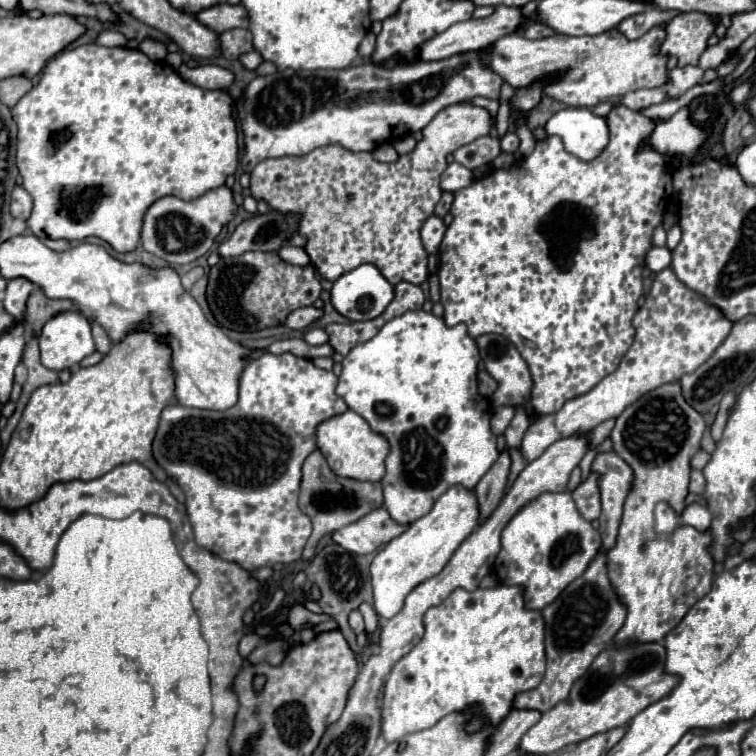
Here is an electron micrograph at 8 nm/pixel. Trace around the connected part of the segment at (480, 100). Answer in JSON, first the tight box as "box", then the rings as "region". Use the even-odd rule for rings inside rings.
{"box":[470,97,499,121],"region":[[[476,97],[470,101],[471,104],[475,106],[480,106],[489,111],[493,120],[495,121],[495,117],[497,117],[498,109],[499,109],[499,101],[491,100],[483,97]]]}

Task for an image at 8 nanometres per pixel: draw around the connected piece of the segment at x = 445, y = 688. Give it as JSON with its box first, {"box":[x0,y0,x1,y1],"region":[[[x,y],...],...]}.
{"box":[382,585,544,743],"region":[[[496,585],[490,589],[480,589],[480,593],[478,589],[456,589],[440,605],[426,611],[424,637],[390,671],[382,699],[382,737],[386,743],[394,743],[408,733],[416,733],[430,723],[440,721],[444,715],[458,711],[472,715],[470,723],[466,723],[464,727],[466,733],[476,733],[490,723],[492,727],[496,727],[510,713],[512,701],[518,693],[538,687],[544,677],[544,663],[544,621],[540,611],[524,609],[524,597],[520,587]]]}

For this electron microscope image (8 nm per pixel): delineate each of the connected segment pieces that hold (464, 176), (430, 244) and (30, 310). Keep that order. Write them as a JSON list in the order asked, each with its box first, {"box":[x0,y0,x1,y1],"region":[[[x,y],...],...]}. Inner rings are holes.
[{"box":[440,161,474,193],"region":[[[454,161],[454,163],[450,163],[448,169],[442,173],[442,177],[440,177],[440,189],[442,189],[442,191],[456,193],[458,189],[468,187],[472,181],[474,181],[472,171]]]},{"box":[422,215,446,255],"region":[[[432,215],[426,219],[426,223],[422,225],[422,245],[428,255],[438,253],[438,247],[440,247],[444,233],[446,233],[446,225],[442,223],[440,217]]]},{"box":[26,289,74,335],"region":[[[34,289],[32,295],[28,297],[28,307],[26,307],[26,323],[32,327],[36,335],[40,335],[40,329],[44,327],[46,321],[50,321],[54,315],[62,311],[70,311],[74,305],[70,301],[52,301],[46,299],[42,289]]]}]

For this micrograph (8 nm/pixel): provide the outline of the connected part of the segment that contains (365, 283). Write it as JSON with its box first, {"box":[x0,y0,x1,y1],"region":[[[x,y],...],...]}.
{"box":[330,265,394,321],"region":[[[360,265],[332,283],[330,301],[350,321],[378,317],[394,297],[394,287],[374,265]]]}

